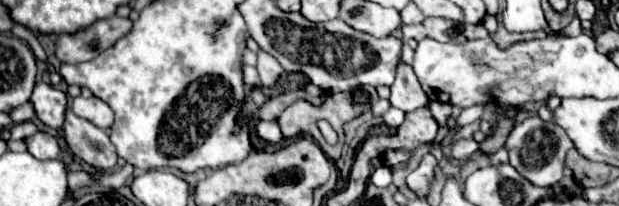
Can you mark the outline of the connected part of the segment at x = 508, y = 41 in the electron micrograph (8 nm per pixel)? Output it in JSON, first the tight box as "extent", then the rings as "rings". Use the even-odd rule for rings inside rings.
{"extent":[493,25,547,49],"rings":[[[499,25],[497,33],[493,35],[493,41],[501,47],[501,49],[507,49],[511,47],[513,43],[519,43],[519,41],[527,41],[527,39],[543,39],[547,33],[509,33],[507,29],[503,29],[503,25]]]}

